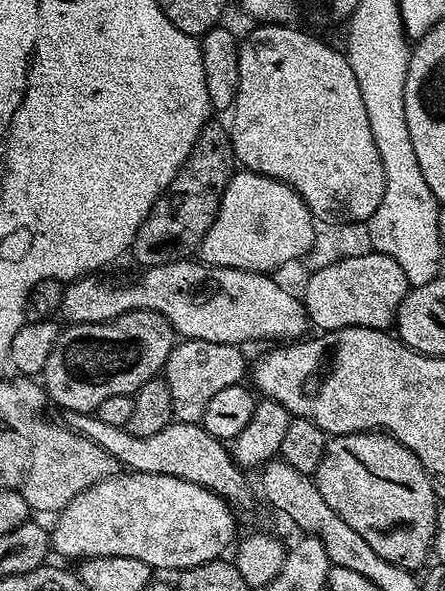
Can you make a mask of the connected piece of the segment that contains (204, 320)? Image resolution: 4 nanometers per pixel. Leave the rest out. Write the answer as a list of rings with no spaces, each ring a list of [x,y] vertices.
[[[180,260],[178,262],[166,262],[160,266],[148,266],[142,271],[140,278],[135,278],[132,282],[114,282],[111,278],[99,278],[98,273],[80,276],[73,282],[66,283],[63,287],[63,295],[61,296],[61,304],[59,305],[59,314],[62,321],[67,324],[78,324],[81,322],[107,322],[110,318],[121,316],[130,310],[156,310],[161,316],[167,318],[167,323],[174,328],[176,335],[183,338],[200,338],[201,340],[209,340],[217,344],[233,344],[242,347],[243,342],[259,342],[262,338],[279,338],[275,340],[299,340],[308,333],[309,323],[307,320],[307,310],[303,306],[302,301],[298,297],[295,298],[282,286],[279,282],[274,282],[272,275],[267,272],[258,270],[234,270],[233,268],[221,268],[220,266],[206,266],[205,263],[198,260]]]

